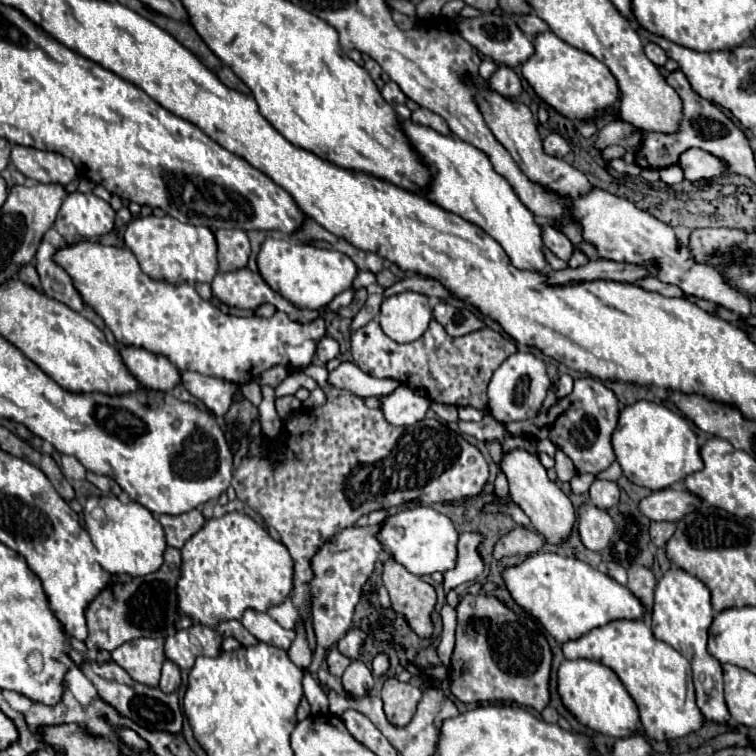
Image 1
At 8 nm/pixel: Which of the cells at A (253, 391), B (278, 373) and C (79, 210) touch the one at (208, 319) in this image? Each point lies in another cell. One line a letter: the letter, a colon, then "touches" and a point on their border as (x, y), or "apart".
A: touches (247, 382)
B: touches (274, 366)
C: touches (84, 238)

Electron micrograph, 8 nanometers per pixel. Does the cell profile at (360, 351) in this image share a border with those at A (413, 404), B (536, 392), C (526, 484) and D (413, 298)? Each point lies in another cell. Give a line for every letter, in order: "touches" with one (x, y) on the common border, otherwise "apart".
A: touches (417, 390)
B: touches (493, 374)
C: apart
D: touches (398, 341)

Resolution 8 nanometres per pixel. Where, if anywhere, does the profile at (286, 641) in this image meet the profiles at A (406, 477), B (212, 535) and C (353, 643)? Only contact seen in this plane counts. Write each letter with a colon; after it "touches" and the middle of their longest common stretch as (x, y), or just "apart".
A: touches (293, 640)
B: touches (252, 609)
C: apart

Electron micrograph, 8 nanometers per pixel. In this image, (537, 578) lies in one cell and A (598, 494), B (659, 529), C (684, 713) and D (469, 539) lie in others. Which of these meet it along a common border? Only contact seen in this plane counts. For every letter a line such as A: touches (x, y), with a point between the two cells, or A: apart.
A: apart
B: apart
C: touches (605, 625)
D: apart

